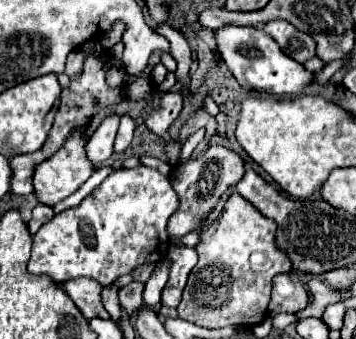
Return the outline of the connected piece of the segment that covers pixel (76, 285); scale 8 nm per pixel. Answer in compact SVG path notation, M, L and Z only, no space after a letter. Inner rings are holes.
M82 277L82 279L68 281L66 285L62 285L62 289L70 295L70 299L76 303L76 307L82 311L82 315L86 319L92 319L92 317L110 319L108 311L102 305L102 299L100 299L102 287L98 283L94 283L92 279Z

